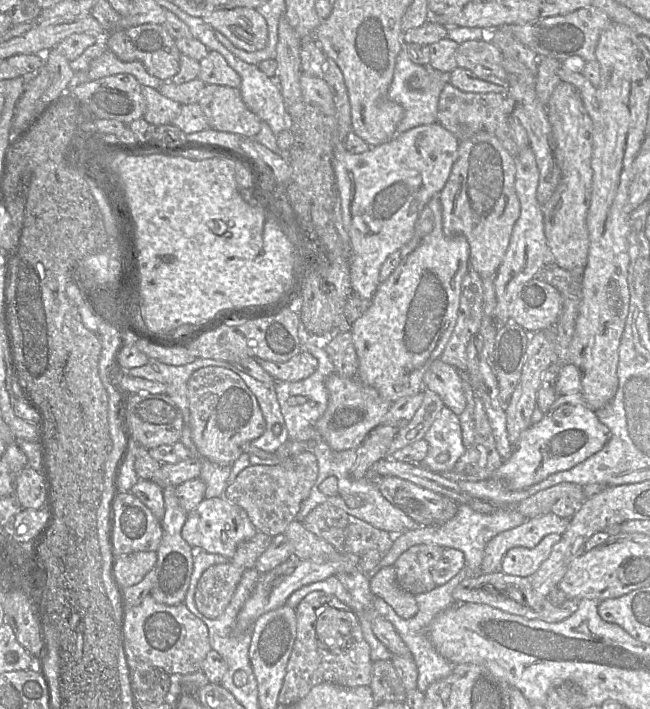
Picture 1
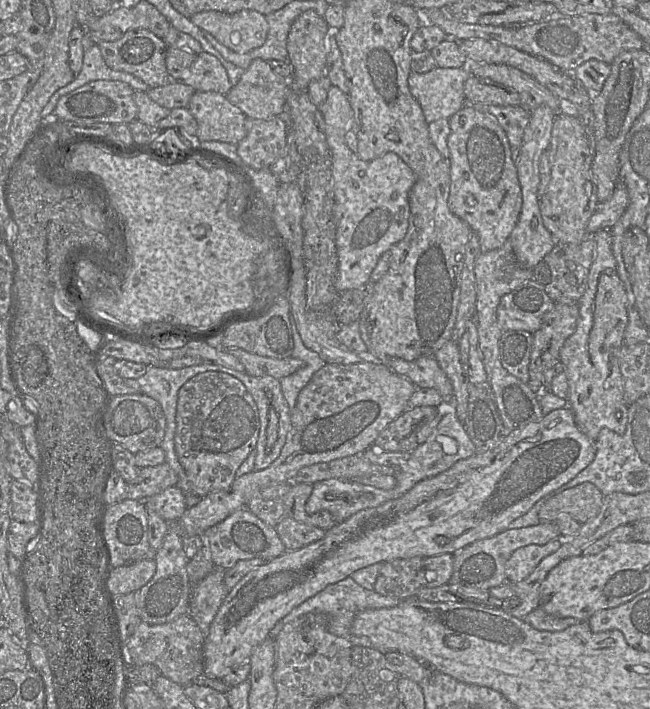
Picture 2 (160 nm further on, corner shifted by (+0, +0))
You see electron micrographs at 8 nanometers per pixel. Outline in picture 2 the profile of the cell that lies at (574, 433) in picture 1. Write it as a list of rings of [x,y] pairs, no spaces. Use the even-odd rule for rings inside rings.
[[[570,408],[556,409],[538,421],[508,432],[496,448],[459,460],[448,470],[418,482],[401,497],[363,509],[337,523],[325,532],[322,539],[266,561],[244,576],[221,604],[204,642],[204,674],[221,679],[232,666],[248,662],[254,649],[269,636],[279,620],[328,585],[350,577],[357,570],[401,558],[454,554],[476,541],[505,531],[511,522],[526,514],[541,498],[585,469],[593,461],[595,453],[596,442],[580,431]]]

